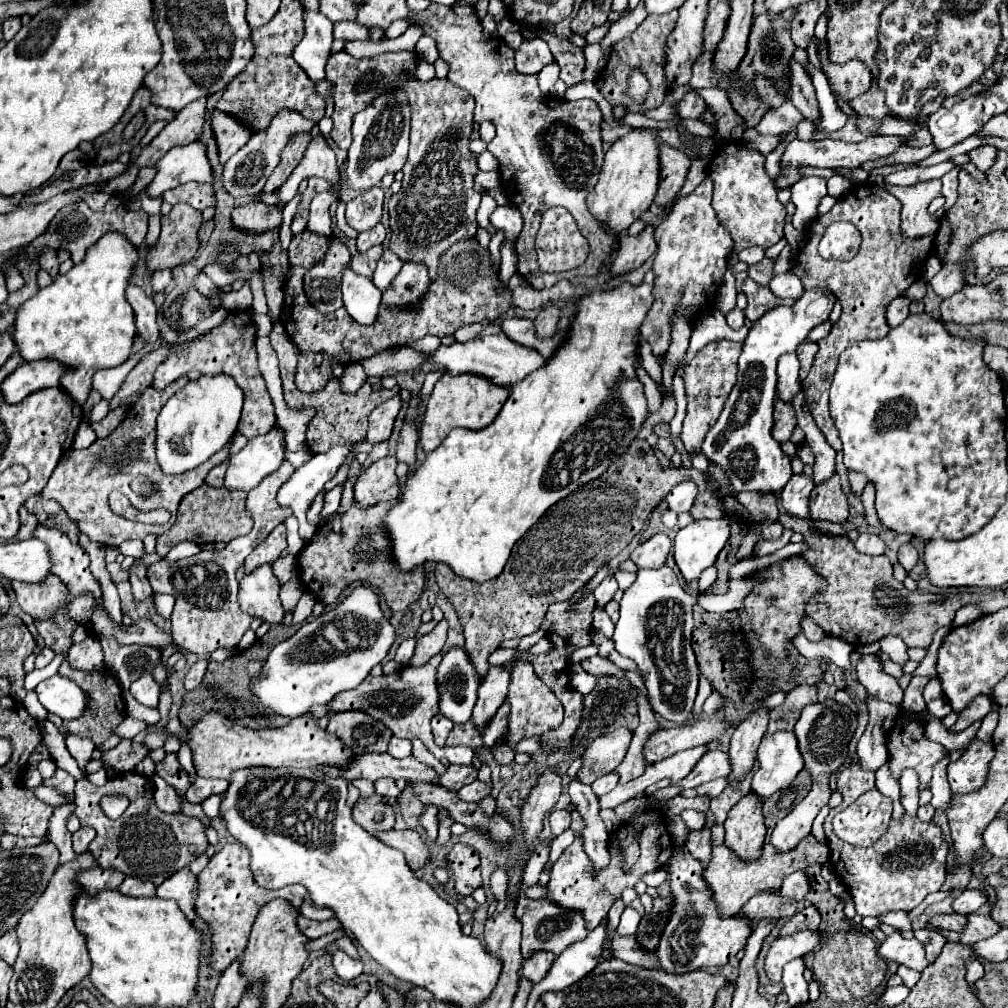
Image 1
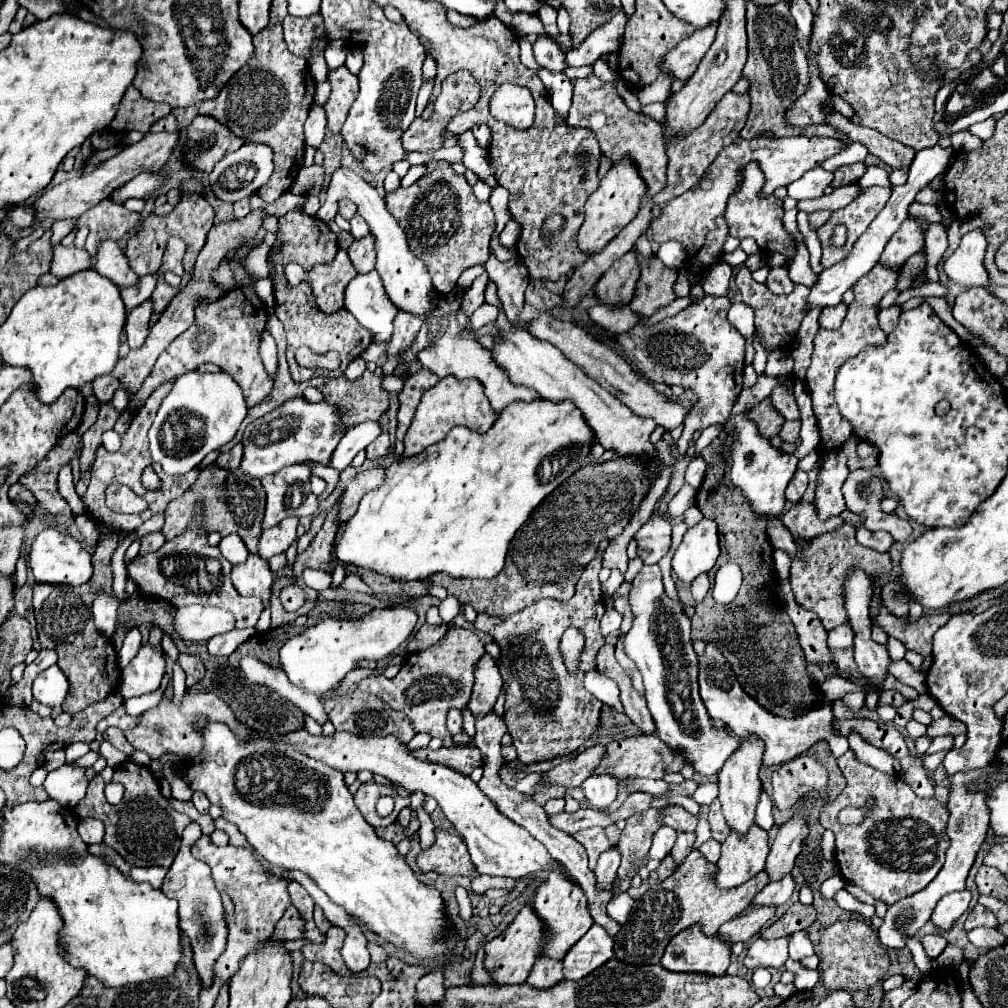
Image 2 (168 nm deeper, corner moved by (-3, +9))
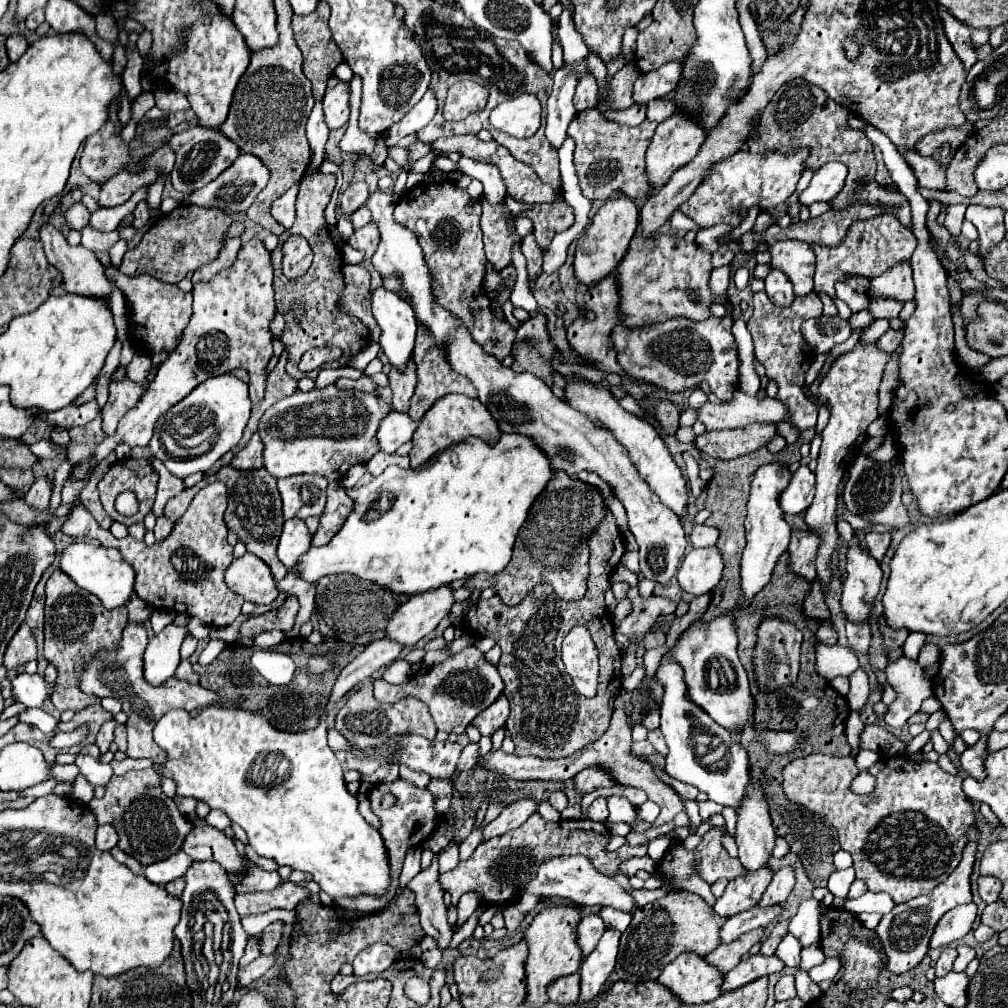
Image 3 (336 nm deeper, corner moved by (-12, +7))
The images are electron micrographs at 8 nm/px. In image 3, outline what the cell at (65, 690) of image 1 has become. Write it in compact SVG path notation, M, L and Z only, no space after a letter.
M18 674L12 680L14 696L26 708L40 708L54 692L56 682L46 682L40 674Z

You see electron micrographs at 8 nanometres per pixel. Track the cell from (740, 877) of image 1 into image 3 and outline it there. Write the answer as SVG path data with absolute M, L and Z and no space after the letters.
M688 890L668 892L666 896L650 902L642 908L636 908L630 926L620 938L620 954L616 968L606 982L606 988L618 980L626 982L646 982L656 980L660 968L674 960L680 952L692 950L700 956L706 956L720 944L720 928L728 918L716 914L702 896Z

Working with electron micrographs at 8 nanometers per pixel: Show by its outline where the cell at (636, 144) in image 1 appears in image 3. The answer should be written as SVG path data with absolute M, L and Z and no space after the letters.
M616 198L606 200L604 206L594 214L592 224L586 228L586 232L576 242L576 256L574 256L574 274L582 284L594 284L608 276L618 262L624 258L624 252L628 250L628 244L638 228L638 216L640 208L630 198Z

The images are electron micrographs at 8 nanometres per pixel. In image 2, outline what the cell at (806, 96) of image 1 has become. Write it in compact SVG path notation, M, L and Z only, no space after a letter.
M831 112L829 118L827 118L827 124L831 124L833 128L845 132L851 142L865 144L871 154L879 156L893 170L909 170L909 166L911 166L911 162L913 162L913 158L917 154L909 146L903 146L901 142L895 142L895 140L879 134L873 128L853 124L851 120L843 118L839 112Z

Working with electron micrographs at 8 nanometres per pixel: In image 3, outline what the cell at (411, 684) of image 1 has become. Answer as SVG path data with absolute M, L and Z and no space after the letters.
M476 646L464 648L462 652L444 660L442 664L432 666L428 672L418 672L404 684L390 684L382 678L374 680L376 700L392 704L396 700L402 700L404 696L418 698L428 706L430 716L434 718L436 730L454 732L454 734L462 734L466 726L502 694L502 690L504 690L504 684L498 674L498 668L490 664L484 658L484 652L480 652Z

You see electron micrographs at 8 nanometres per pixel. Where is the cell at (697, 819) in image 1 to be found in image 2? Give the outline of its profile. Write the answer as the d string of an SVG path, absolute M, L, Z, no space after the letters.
M649 808L641 814L633 814L627 818L627 826L621 832L621 840L617 848L623 854L623 862L619 868L619 878L627 876L631 860L639 860L651 848L651 838L659 830L659 808Z

